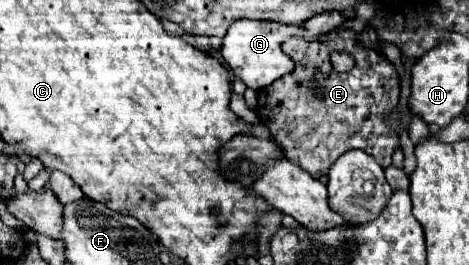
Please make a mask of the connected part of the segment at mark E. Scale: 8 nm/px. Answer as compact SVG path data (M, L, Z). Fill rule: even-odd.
M291 37L283 43L283 51L295 61L295 69L277 79L273 85L257 93L257 117L269 129L271 139L285 153L289 161L297 161L311 177L319 179L329 173L331 165L347 151L361 149L375 157L381 167L391 165L391 155L399 145L399 135L385 123L385 115L391 113L399 103L399 77L395 67L373 49L363 49L359 41L339 39L323 43L305 43L301 37ZM331 51L347 51L355 57L355 67L349 73L337 73L329 63Z

